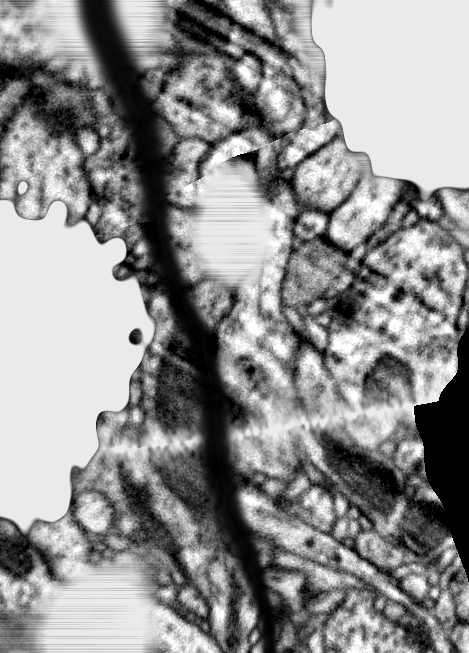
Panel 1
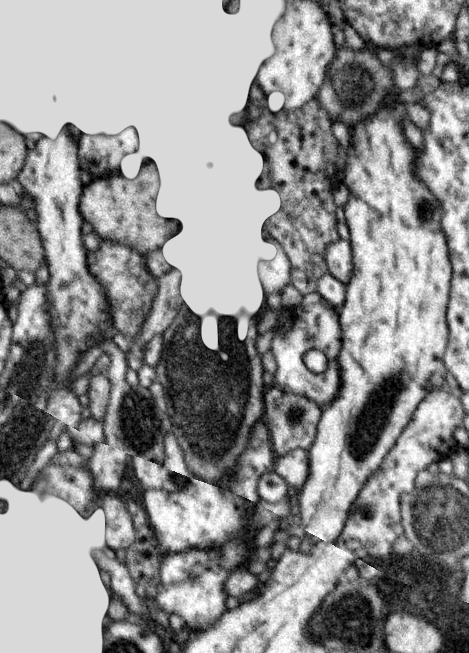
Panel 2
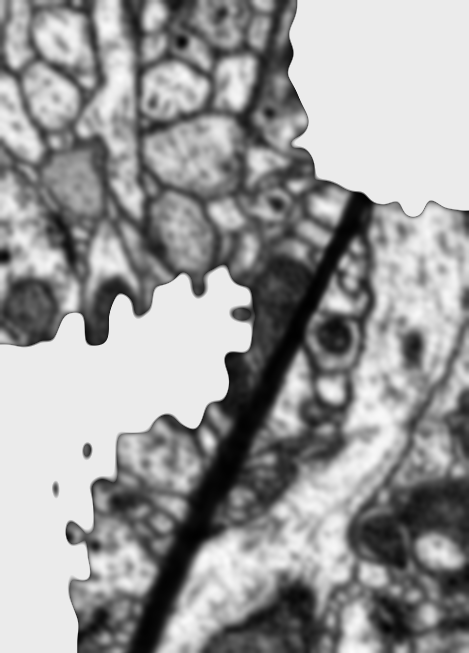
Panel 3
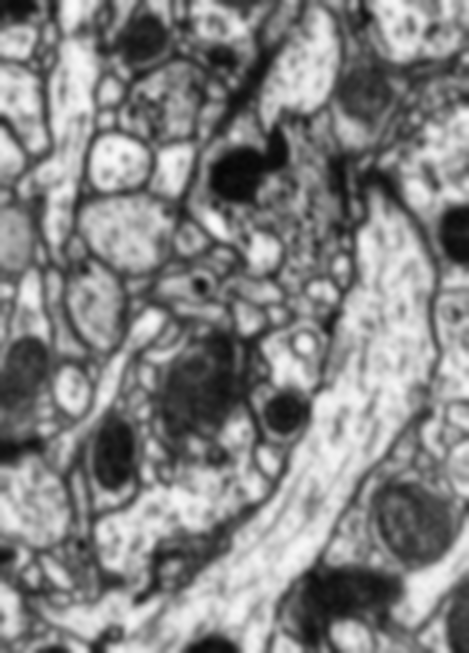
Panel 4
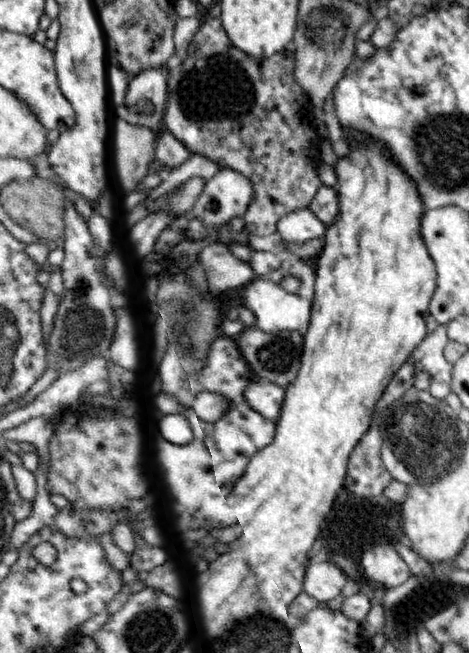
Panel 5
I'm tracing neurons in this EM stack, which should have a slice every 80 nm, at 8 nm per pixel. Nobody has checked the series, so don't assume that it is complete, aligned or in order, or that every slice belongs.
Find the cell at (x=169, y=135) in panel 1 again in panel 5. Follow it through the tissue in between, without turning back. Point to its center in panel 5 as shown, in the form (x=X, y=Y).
(x=145, y=106)

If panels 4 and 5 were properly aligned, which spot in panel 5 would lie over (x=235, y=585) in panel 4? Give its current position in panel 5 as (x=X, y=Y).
(x=258, y=531)

